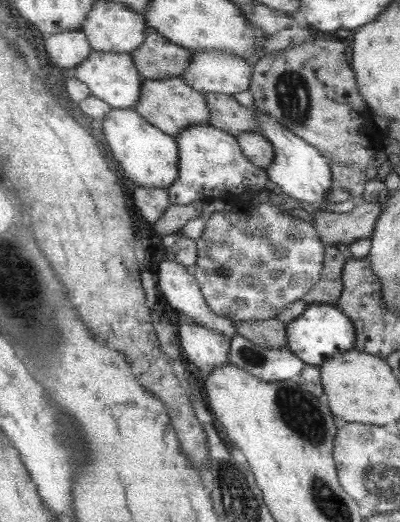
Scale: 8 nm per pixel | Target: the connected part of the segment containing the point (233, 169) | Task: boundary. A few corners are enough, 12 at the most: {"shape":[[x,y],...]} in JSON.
{"shape":[[184,130],[172,205],[267,191],[235,135]]}

